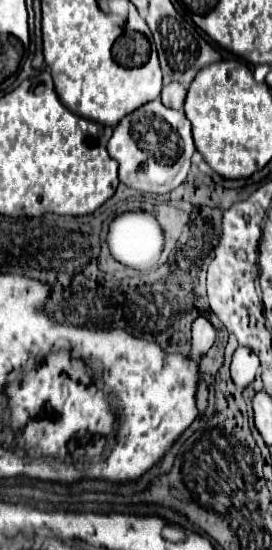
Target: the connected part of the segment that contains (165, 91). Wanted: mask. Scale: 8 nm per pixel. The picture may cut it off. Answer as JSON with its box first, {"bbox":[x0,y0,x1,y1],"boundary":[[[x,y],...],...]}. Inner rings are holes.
{"bbox":[161,81,190,110],"boundary":[[[171,81],[168,85],[164,86],[161,91],[161,101],[163,105],[174,110],[183,109],[186,94],[190,88],[185,82]]]}

